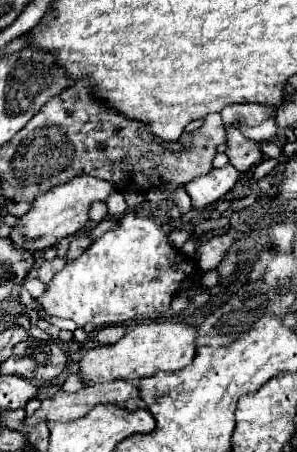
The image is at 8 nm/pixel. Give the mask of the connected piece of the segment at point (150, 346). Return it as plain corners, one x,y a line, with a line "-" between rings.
174,319
166,321
152,321
144,325
136,325
128,331
118,343
114,345
96,345
94,349
86,351
80,359
78,377
84,385
98,385
104,381
118,381
118,379
142,379
150,377
158,371
180,371
194,359
196,329

